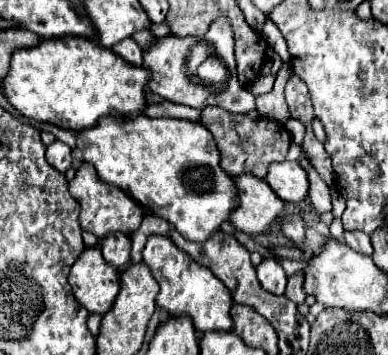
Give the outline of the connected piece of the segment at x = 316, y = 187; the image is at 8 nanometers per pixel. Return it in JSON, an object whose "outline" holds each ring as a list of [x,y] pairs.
{"outline":[[[306,154],[300,156],[298,160],[306,172],[308,172],[308,178],[310,178],[310,190],[308,190],[308,196],[312,200],[312,206],[318,214],[324,214],[324,212],[330,212],[332,210],[332,202],[330,202],[330,190],[328,190],[328,184],[322,182],[322,178],[318,176],[318,172],[308,164],[306,160]]]}

